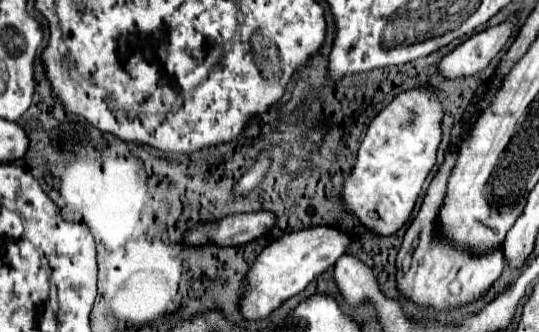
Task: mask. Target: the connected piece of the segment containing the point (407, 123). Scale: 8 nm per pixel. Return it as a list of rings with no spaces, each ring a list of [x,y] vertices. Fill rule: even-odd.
[[[429,87],[399,93],[369,125],[357,163],[343,183],[341,201],[373,233],[393,235],[409,219],[423,181],[437,161],[443,103]]]

